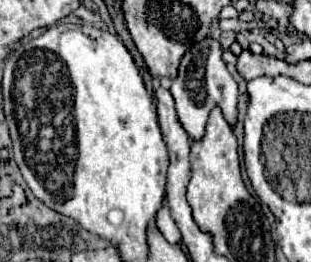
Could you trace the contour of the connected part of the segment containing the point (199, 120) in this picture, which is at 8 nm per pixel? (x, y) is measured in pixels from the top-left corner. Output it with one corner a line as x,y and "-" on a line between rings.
212,37
200,41
190,51
186,51
186,55
182,57
182,63
180,63
180,73
174,79
170,93
176,103
178,121
194,141
202,139
206,119
214,107
220,107
224,111
224,117
230,123
230,127
234,127
238,123
238,85
232,79
232,75
228,73
226,63
222,61
220,43

